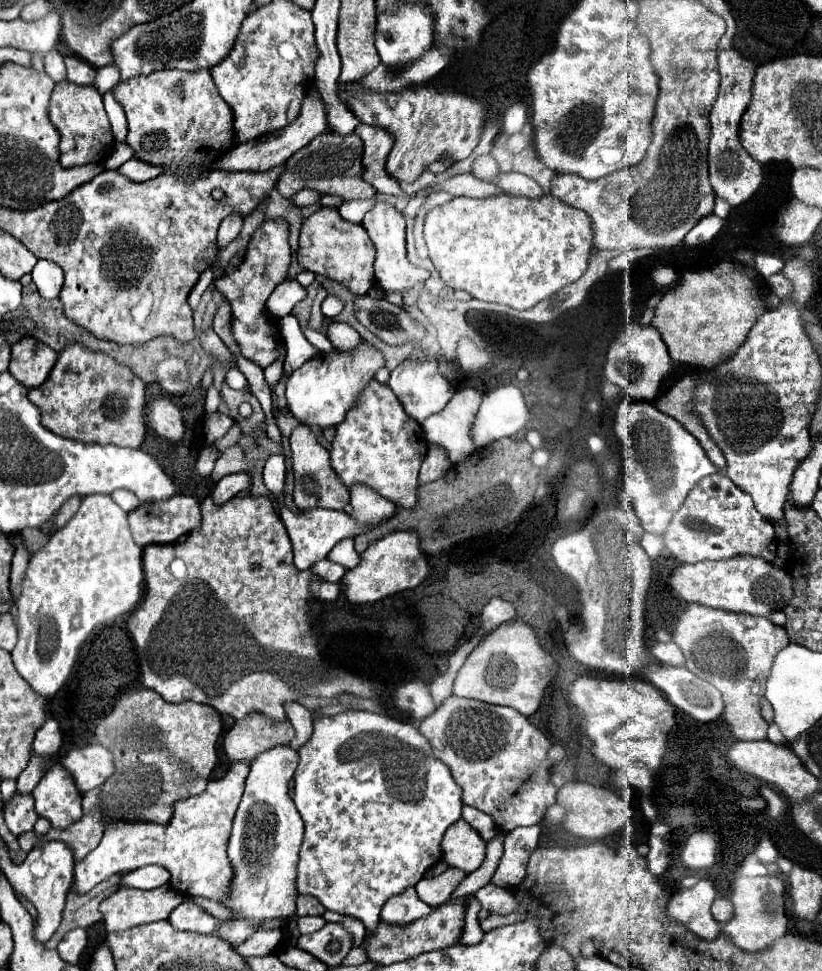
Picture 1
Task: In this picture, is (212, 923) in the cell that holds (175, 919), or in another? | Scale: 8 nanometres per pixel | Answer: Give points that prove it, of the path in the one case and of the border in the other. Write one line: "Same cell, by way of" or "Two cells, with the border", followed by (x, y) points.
Same cell, by way of (194, 922)

